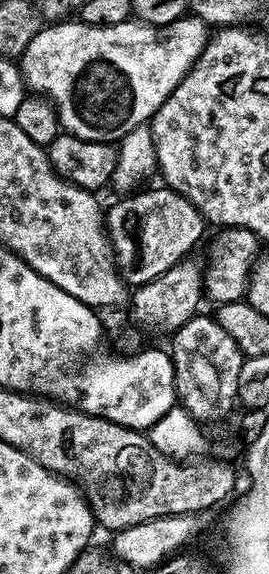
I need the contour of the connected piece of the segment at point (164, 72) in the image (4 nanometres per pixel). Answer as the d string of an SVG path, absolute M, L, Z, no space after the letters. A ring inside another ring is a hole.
M199 17L176 19L165 27L150 27L148 24L139 21L129 21L118 25L110 25L109 27L92 27L88 23L79 21L56 21L51 25L41 26L40 32L34 37L34 41L30 41L30 45L26 45L18 66L24 72L25 84L31 90L33 87L36 90L33 92L37 96L47 97L50 100L52 106L56 109L56 117L60 121L60 126L67 134L77 135L80 139L94 141L95 143L115 144L117 141L125 139L133 129L143 127L151 120L152 116L156 114L156 110L166 101L166 97L170 97L170 93L180 84L182 77L187 75L188 68L203 53L204 46L208 43L209 38L209 28L204 20Z

